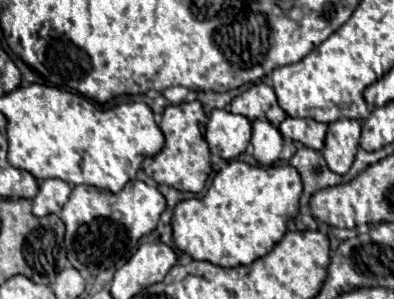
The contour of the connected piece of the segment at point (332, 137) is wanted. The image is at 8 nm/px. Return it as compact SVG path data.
M342 118L338 122L332 122L322 148L328 168L336 174L346 174L356 158L358 142L360 142L358 120Z

